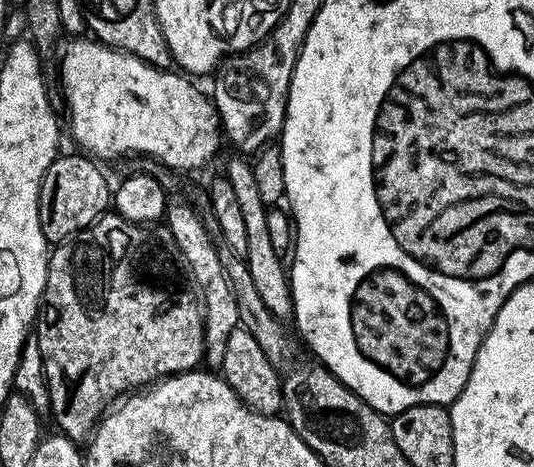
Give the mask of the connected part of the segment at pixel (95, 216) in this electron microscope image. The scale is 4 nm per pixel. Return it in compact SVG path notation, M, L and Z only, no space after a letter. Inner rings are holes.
M63 153L56 157L53 165L49 165L41 185L41 233L45 233L47 242L51 245L66 243L80 231L87 230L91 224L98 223L113 199L113 187L112 184L107 184L107 179L99 168L102 166L86 154L74 154Z

